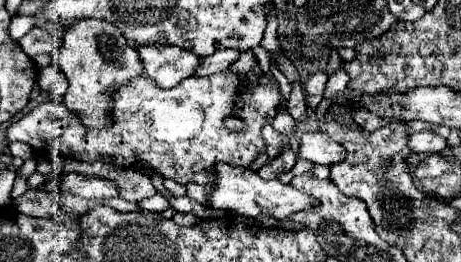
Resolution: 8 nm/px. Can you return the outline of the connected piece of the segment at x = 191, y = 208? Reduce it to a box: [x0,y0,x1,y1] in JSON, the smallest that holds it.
[170,196,196,214]

